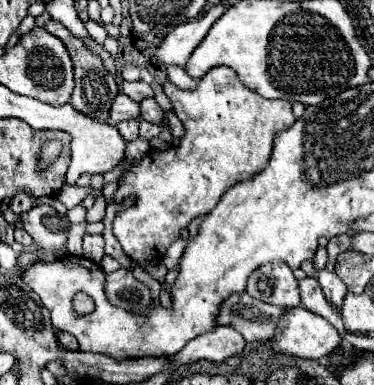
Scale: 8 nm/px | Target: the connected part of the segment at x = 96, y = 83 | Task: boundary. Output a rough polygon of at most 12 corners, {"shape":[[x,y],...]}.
{"shape":[[48,21],[48,33],[66,45],[76,87],[70,103],[108,121],[118,93],[102,57],[90,51],[62,23]]}

